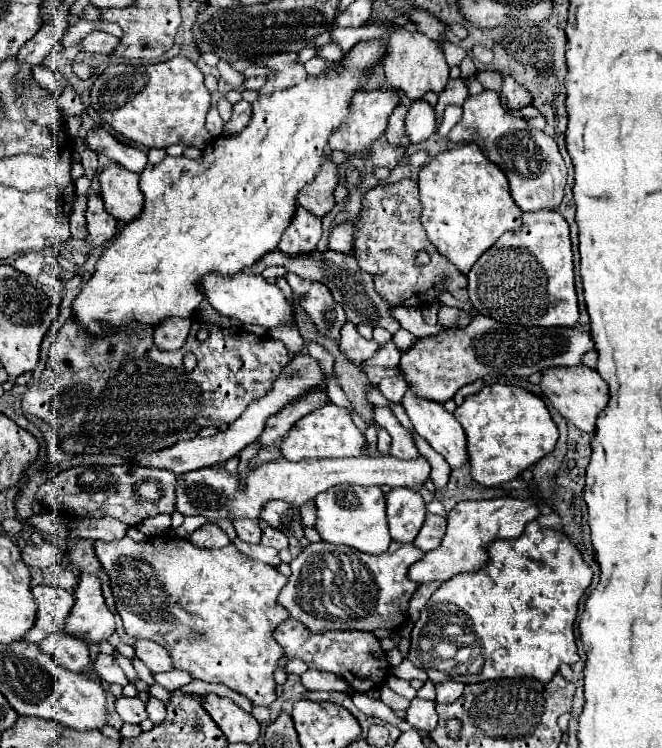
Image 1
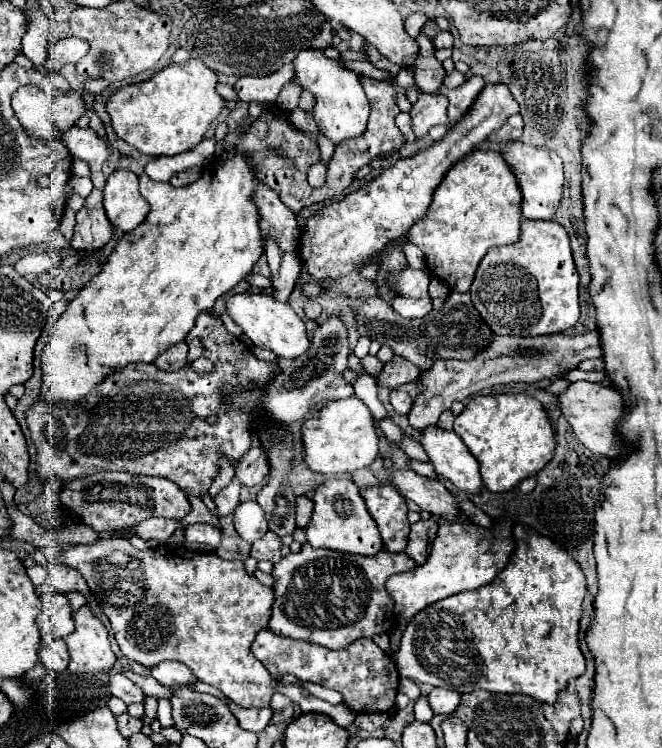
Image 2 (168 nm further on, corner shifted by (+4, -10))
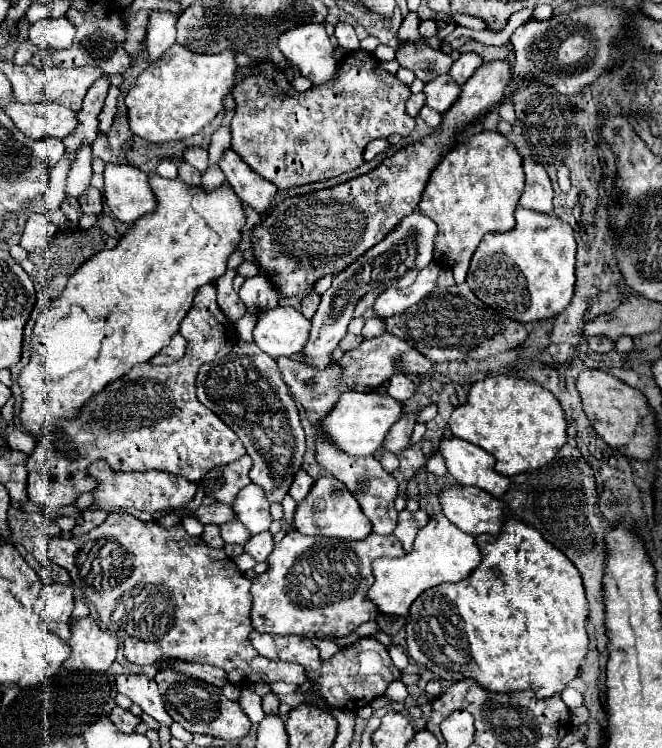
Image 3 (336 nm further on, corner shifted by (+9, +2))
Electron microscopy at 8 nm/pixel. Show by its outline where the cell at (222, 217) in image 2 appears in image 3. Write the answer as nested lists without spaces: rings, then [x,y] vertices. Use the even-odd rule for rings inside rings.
[[[157,174],[149,176],[149,184],[157,196],[157,210],[137,220],[113,250],[97,252],[81,264],[61,296],[45,308],[33,326],[31,362],[19,372],[17,384],[23,392],[19,420],[35,440],[41,440],[45,428],[55,420],[77,418],[91,396],[99,394],[113,380],[129,374],[135,364],[149,362],[161,352],[171,336],[179,332],[179,324],[189,312],[195,292],[225,272],[227,258],[241,240],[245,212],[231,186],[205,192],[203,188],[185,186],[179,178],[165,180]]]

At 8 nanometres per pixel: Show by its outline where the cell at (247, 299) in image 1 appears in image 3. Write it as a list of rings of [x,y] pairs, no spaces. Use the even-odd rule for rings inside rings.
[[[277,306],[275,310],[261,312],[253,330],[255,342],[263,352],[273,358],[291,356],[301,352],[309,340],[311,322],[291,306]]]

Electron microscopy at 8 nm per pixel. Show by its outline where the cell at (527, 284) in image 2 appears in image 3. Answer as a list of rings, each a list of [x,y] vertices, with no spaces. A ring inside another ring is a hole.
[[[517,208],[517,224],[505,234],[487,234],[471,258],[467,284],[493,310],[517,322],[537,322],[563,312],[573,298],[575,236],[573,228],[555,214]]]

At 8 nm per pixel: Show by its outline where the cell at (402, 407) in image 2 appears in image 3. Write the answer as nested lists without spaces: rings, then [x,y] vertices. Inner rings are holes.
[[[395,372],[391,378],[389,378],[389,396],[393,396],[395,400],[409,400],[413,394],[415,394],[415,384],[409,380],[409,376],[405,372]]]

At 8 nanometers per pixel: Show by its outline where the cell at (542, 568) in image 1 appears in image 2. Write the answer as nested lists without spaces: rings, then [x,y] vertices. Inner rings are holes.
[[[516,524],[514,538],[516,538],[516,548],[510,556],[508,566],[490,584],[476,588],[476,590],[448,596],[446,600],[440,600],[438,604],[430,604],[430,608],[424,608],[422,612],[418,612],[418,616],[414,616],[414,620],[410,620],[410,624],[402,636],[400,650],[394,654],[394,662],[396,662],[400,678],[410,678],[410,680],[420,682],[420,684],[440,686],[446,690],[454,690],[458,694],[466,694],[466,692],[474,692],[474,690],[488,690],[488,692],[496,692],[496,694],[526,694],[526,696],[532,696],[536,700],[552,704],[556,700],[558,692],[566,688],[568,680],[578,678],[586,670],[584,656],[578,648],[578,622],[580,622],[580,614],[582,614],[582,600],[586,596],[586,578],[582,576],[578,562],[570,556],[570,552],[566,552],[564,548],[558,548],[558,544],[554,544],[554,540],[540,536],[538,532],[534,532],[528,526]]]

